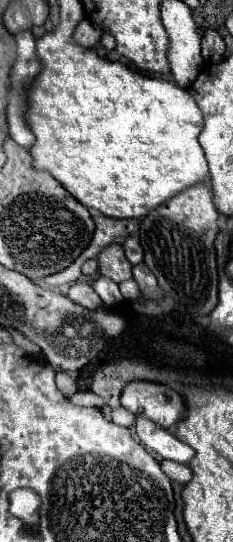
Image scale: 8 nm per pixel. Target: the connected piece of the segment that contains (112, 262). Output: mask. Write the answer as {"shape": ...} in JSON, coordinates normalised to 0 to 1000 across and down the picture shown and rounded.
{"shape":[[[468,452],[425,467],[425,500],[433,507],[485,515],[494,522],[528,522],[562,515],[562,485],[528,470],[519,452]]]}

